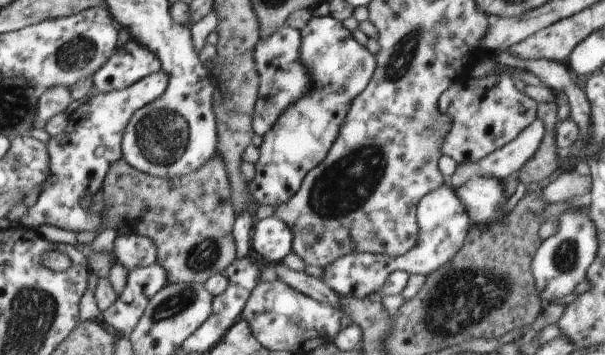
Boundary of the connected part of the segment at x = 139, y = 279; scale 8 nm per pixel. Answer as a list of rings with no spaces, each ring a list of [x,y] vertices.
[[[157,262],[131,269],[127,272],[122,293],[106,311],[100,313],[99,320],[119,336],[129,337],[143,316],[150,299],[166,285],[168,285],[167,271]]]

